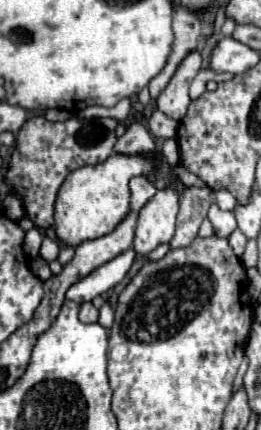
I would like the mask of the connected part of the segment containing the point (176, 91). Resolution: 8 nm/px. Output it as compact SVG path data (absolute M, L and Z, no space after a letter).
M192 52L184 58L180 68L172 76L172 80L168 82L166 90L158 96L158 100L156 100L158 110L162 110L166 116L170 116L174 120L184 118L188 104L192 102L188 96L188 86L190 86L192 78L198 74L200 64L202 64L202 58L198 52Z

